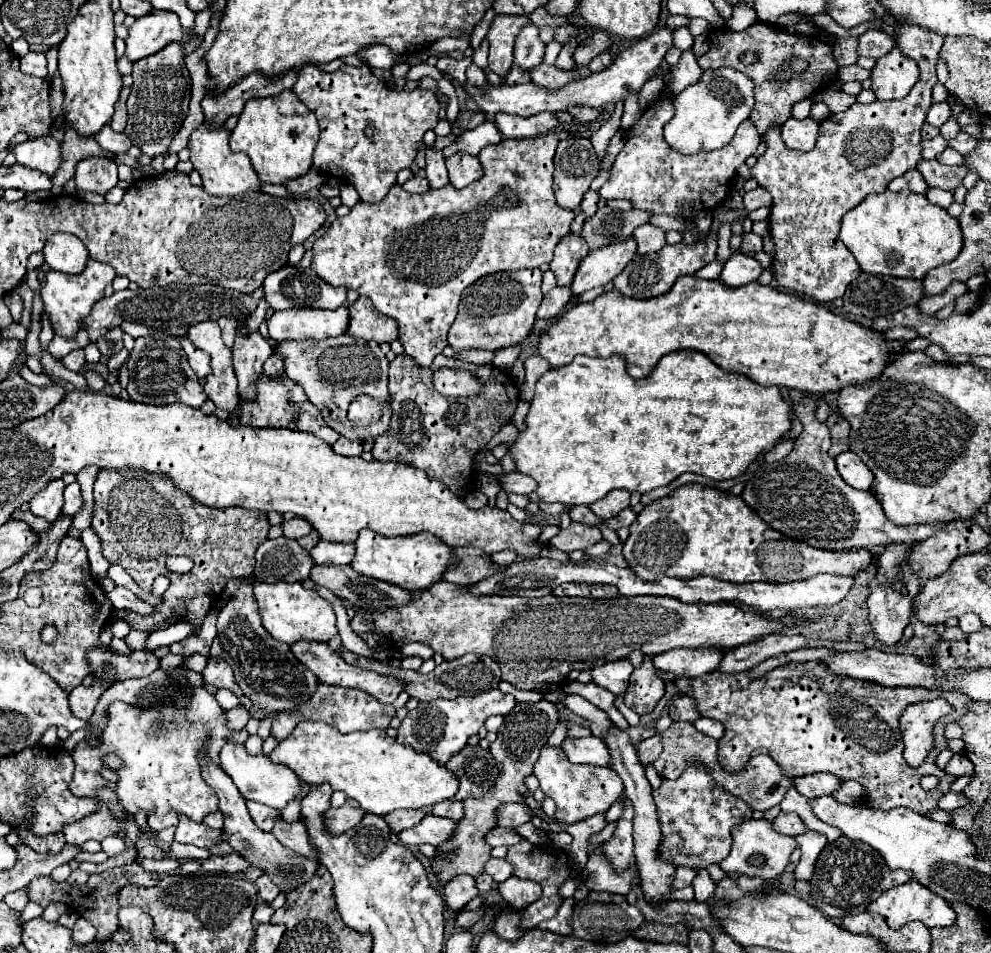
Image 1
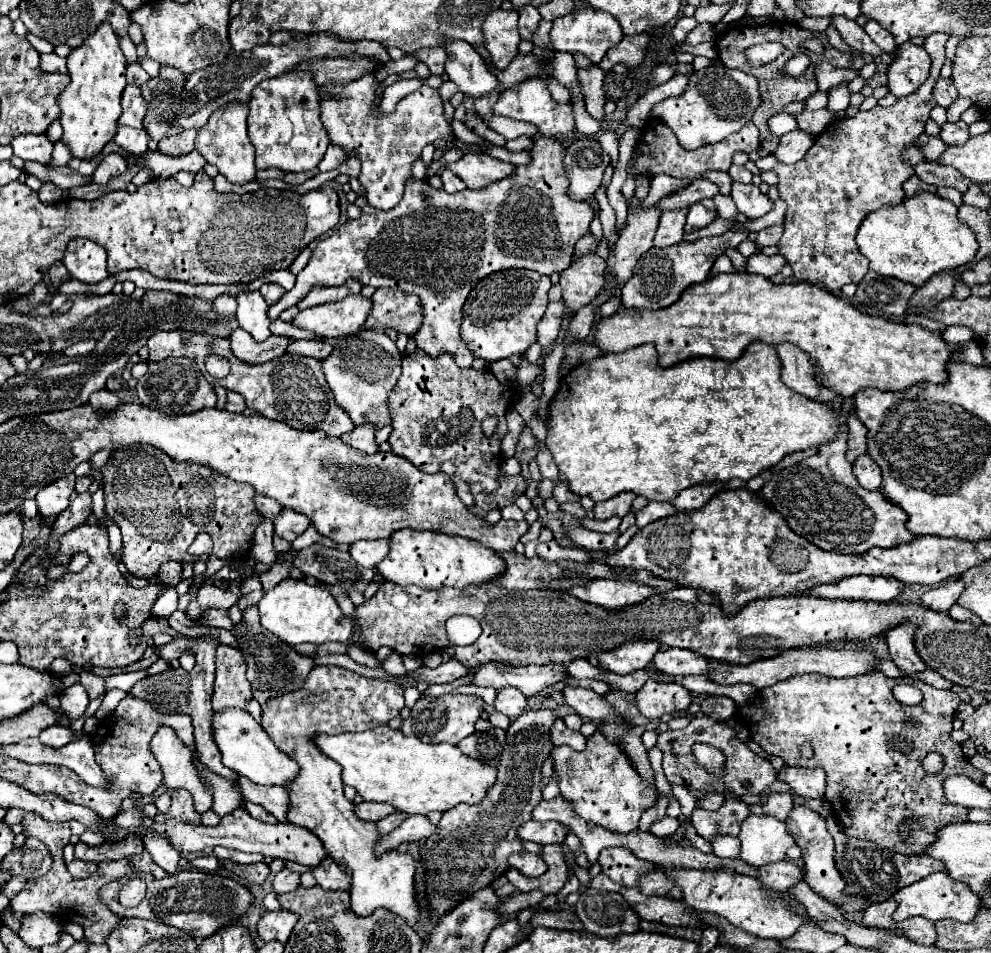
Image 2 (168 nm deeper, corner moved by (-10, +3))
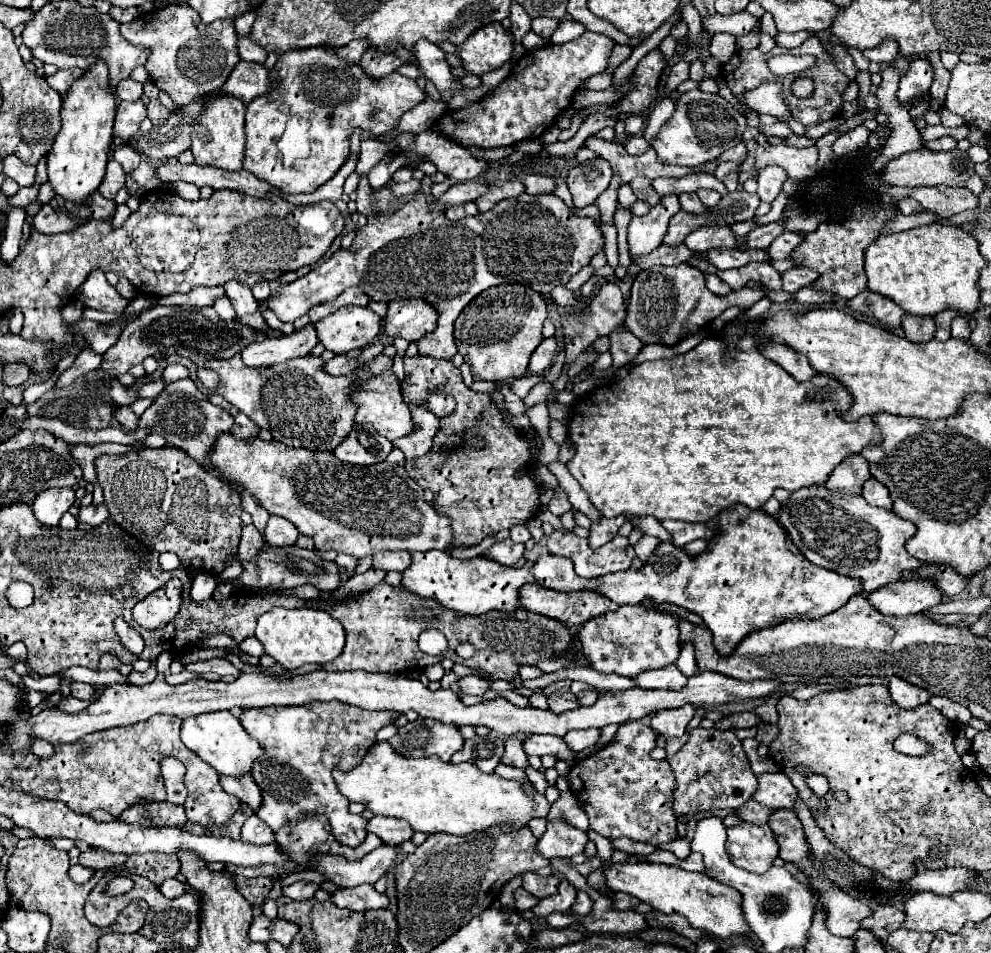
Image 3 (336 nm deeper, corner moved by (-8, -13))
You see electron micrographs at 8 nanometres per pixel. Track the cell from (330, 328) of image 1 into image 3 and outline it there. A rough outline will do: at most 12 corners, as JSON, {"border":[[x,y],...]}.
{"border":[[346,306],[316,324],[334,354],[366,348],[382,318]]}

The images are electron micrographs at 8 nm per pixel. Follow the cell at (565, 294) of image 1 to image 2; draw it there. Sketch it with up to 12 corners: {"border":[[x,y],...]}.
{"border":[[564,302],[548,304],[538,324],[538,344],[558,338]]}

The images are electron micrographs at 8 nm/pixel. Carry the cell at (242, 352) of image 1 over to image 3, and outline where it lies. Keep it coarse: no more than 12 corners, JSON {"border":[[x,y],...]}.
{"border":[[230,280],[226,296],[236,316],[258,312],[250,288]]}

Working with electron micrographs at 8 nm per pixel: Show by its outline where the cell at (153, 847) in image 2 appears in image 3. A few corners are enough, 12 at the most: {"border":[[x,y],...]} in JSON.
{"border":[[166,880],[160,892],[176,898],[186,892],[186,884],[178,880]]}

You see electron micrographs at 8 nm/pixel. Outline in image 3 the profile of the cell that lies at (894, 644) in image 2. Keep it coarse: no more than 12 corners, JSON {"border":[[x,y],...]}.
{"border":[[890,676],[890,694],[900,708],[930,700],[930,692]]}

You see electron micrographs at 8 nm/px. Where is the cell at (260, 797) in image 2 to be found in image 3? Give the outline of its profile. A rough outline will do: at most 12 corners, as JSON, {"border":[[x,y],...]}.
{"border":[[220,776],[228,794],[250,806],[262,806],[262,790],[250,776]]}

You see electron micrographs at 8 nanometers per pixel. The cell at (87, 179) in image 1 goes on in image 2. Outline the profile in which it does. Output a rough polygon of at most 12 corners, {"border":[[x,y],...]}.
{"border":[[108,154],[92,174],[96,184],[106,184],[110,178],[126,170],[120,154]]}

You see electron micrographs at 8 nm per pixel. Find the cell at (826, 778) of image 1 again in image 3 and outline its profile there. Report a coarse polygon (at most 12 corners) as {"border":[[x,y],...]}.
{"border":[[784,772],[758,776],[754,800],[794,808],[798,790]]}

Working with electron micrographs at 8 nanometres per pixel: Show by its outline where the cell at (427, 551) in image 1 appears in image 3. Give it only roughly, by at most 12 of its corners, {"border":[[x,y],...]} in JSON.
{"border":[[414,552],[402,588],[460,614],[520,608],[533,562]]}

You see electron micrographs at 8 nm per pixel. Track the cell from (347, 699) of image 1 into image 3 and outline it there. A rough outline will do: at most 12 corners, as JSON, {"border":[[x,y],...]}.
{"border":[[338,700],[248,708],[252,778],[274,832],[308,814],[360,846],[332,768],[354,768],[400,712]]}

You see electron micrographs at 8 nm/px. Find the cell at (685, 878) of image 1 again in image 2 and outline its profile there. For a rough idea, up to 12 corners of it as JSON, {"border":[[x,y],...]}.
{"border":[[654,870],[640,878],[644,896],[664,896],[674,888],[664,872]]}

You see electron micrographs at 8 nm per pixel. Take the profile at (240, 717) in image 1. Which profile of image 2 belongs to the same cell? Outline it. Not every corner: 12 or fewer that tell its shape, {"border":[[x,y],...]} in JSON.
{"border":[[216,648],[212,708],[246,708],[252,698],[240,650]]}

